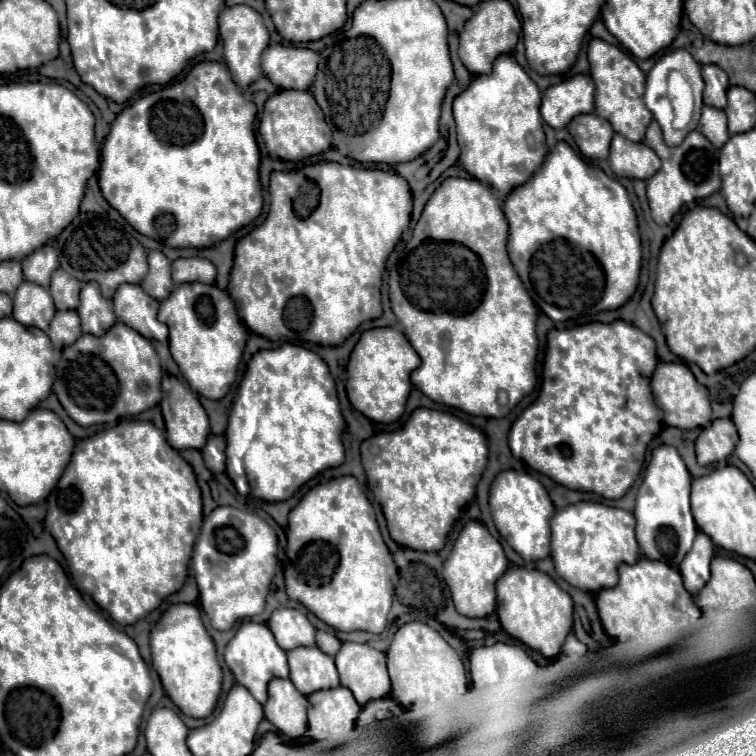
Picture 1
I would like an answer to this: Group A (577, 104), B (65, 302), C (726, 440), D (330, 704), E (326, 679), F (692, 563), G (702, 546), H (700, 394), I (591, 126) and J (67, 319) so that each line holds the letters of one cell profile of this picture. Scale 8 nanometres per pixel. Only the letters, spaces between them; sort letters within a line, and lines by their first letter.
A
B
C
D
E
F G
H
I
J

